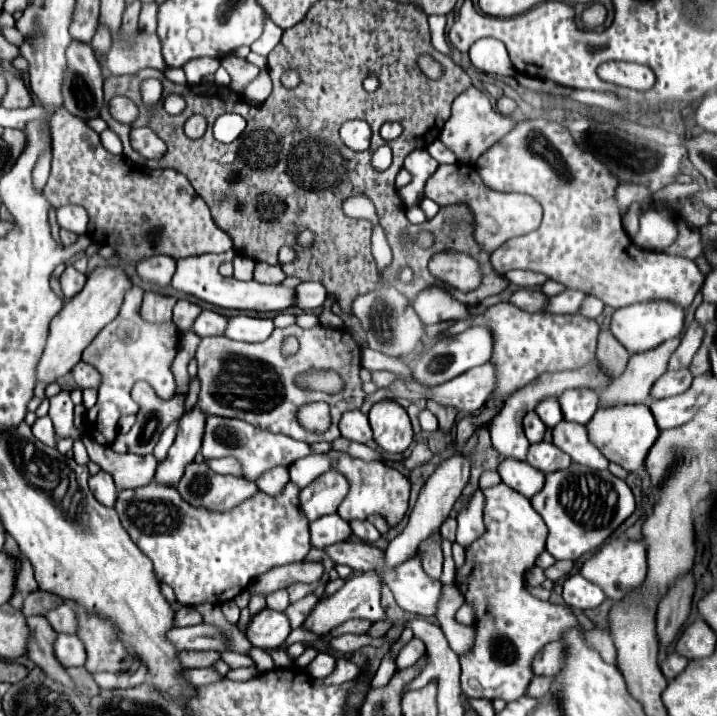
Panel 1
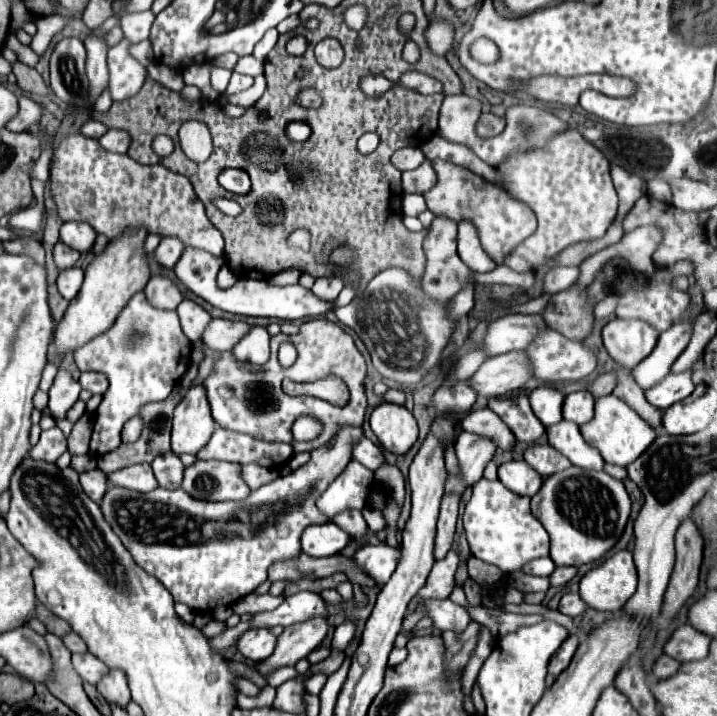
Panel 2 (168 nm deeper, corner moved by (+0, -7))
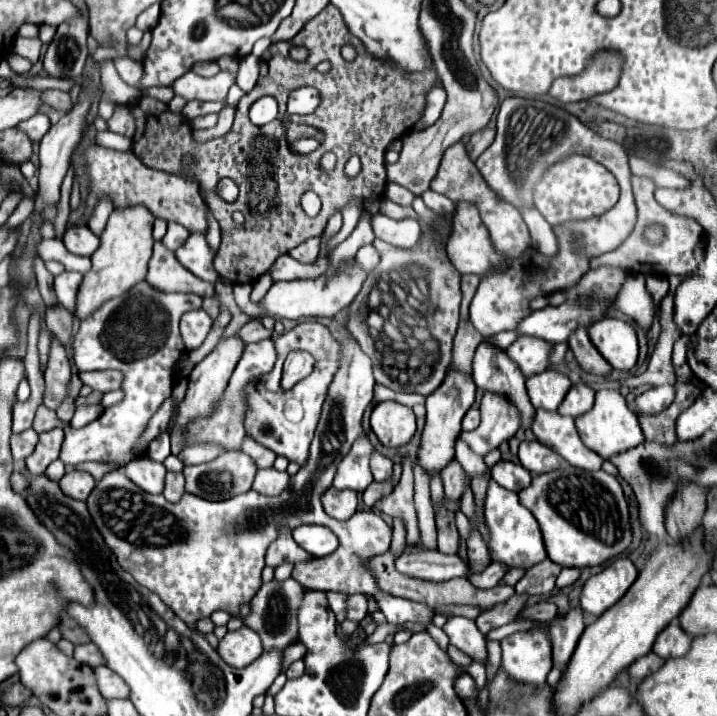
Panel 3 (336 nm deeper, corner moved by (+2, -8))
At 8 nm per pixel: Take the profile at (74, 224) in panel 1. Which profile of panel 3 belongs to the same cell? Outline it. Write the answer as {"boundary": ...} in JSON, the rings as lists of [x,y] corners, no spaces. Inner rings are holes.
{"boundary":[[[76,225],[66,231],[64,245],[74,255],[90,257],[98,249],[98,237],[86,225]]]}

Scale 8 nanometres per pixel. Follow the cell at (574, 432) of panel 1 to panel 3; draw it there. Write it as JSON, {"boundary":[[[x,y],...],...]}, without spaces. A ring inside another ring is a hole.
{"boundary":[[[536,409],[536,415],[530,425],[536,441],[548,445],[552,451],[556,451],[560,457],[564,457],[570,465],[576,465],[578,469],[596,471],[602,467],[604,459],[588,449],[574,427],[574,419],[560,415],[556,411]]]}

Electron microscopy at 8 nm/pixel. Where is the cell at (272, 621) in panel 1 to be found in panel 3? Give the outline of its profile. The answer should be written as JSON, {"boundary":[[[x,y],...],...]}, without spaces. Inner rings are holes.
{"boundary":[[[240,627],[238,631],[228,631],[224,635],[224,639],[220,639],[216,651],[218,651],[220,657],[224,657],[224,661],[228,665],[246,667],[256,657],[260,657],[260,653],[264,649],[262,649],[260,637],[252,629]]]}

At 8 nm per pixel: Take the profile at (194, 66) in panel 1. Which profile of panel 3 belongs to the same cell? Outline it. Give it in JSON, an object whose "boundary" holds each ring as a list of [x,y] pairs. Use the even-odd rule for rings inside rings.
{"boundary":[[[188,71],[186,75],[182,75],[174,81],[172,89],[176,95],[184,97],[186,101],[190,101],[190,99],[224,101],[230,85],[234,85],[234,77],[232,77],[232,73],[226,73],[226,71],[220,71],[218,75],[214,75],[210,79]]]}

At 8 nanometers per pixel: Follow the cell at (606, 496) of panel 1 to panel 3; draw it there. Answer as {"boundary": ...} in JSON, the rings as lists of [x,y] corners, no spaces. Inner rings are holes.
{"boundary":[[[564,465],[552,473],[542,473],[532,479],[532,483],[520,491],[520,501],[536,517],[548,559],[564,567],[592,567],[600,565],[616,555],[620,555],[632,543],[632,525],[628,505],[622,493],[622,487],[616,477],[606,471],[582,471],[572,465]]]}

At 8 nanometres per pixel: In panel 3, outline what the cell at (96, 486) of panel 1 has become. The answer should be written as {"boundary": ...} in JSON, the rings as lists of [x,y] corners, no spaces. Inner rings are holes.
{"boundary":[[[68,471],[62,479],[60,479],[60,489],[64,493],[68,493],[68,497],[74,497],[78,501],[86,501],[90,491],[94,489],[96,481],[90,473],[82,473],[82,471]]]}

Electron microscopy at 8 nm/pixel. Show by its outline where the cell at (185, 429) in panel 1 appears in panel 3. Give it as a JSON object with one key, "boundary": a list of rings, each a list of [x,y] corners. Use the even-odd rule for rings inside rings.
{"boundary":[[[232,335],[232,337],[226,337],[226,339],[220,339],[220,343],[214,347],[214,351],[210,355],[206,355],[196,367],[194,371],[190,373],[190,383],[188,383],[188,393],[182,401],[182,405],[178,407],[178,421],[176,421],[176,427],[170,435],[172,439],[172,455],[178,455],[182,445],[184,445],[184,429],[188,425],[188,421],[194,421],[196,417],[208,417],[208,413],[212,413],[214,409],[214,403],[220,399],[220,395],[224,393],[226,385],[228,385],[228,379],[236,367],[236,363],[240,361],[244,353],[244,341],[238,337],[238,335]]]}

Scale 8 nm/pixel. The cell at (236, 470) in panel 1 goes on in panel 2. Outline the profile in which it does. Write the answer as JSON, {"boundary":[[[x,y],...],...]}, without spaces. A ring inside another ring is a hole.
{"boundary":[[[244,464],[240,468],[240,474],[242,474],[242,480],[252,488],[252,490],[258,490],[260,486],[276,480],[280,474],[278,472],[270,472],[268,468],[262,468],[262,466],[256,466],[256,464]]]}

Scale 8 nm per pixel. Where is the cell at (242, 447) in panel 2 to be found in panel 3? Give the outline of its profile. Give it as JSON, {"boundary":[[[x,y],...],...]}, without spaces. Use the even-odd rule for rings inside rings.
{"boundary":[[[192,445],[192,447],[182,449],[178,459],[184,465],[198,465],[198,463],[204,463],[204,461],[212,461],[220,453],[224,453],[224,449],[214,447],[214,445]]]}

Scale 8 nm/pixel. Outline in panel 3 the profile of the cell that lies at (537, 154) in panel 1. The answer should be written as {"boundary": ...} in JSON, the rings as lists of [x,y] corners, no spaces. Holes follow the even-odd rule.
{"boundary":[[[570,155],[568,159],[554,163],[544,173],[542,181],[536,185],[534,191],[536,209],[544,215],[544,219],[550,225],[602,215],[608,209],[612,209],[616,201],[618,201],[618,183],[614,175],[606,167],[584,155]]]}

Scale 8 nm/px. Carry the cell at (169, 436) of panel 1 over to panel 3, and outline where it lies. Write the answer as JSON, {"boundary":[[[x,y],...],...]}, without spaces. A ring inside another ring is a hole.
{"boundary":[[[166,473],[166,487],[164,487],[164,497],[170,503],[180,501],[180,497],[184,495],[184,475],[182,473]]]}

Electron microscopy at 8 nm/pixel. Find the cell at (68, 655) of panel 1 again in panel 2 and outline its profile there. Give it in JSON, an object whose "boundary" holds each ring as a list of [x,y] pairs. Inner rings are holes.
{"boundary":[[[82,652],[82,654],[72,654],[72,666],[78,672],[78,676],[90,684],[96,684],[104,674],[106,674],[106,664],[94,656],[92,652]]]}

